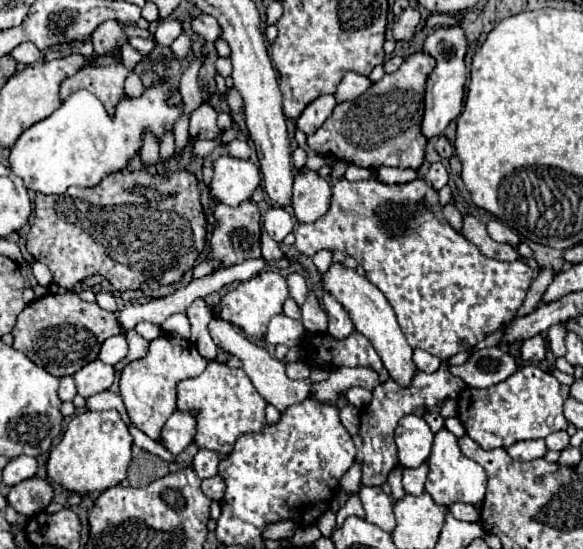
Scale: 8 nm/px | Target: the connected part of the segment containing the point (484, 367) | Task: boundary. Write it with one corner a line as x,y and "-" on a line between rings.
484,347
470,355
464,365
448,365
448,371
460,377
468,387
486,389
510,377
518,369
516,357
500,347

